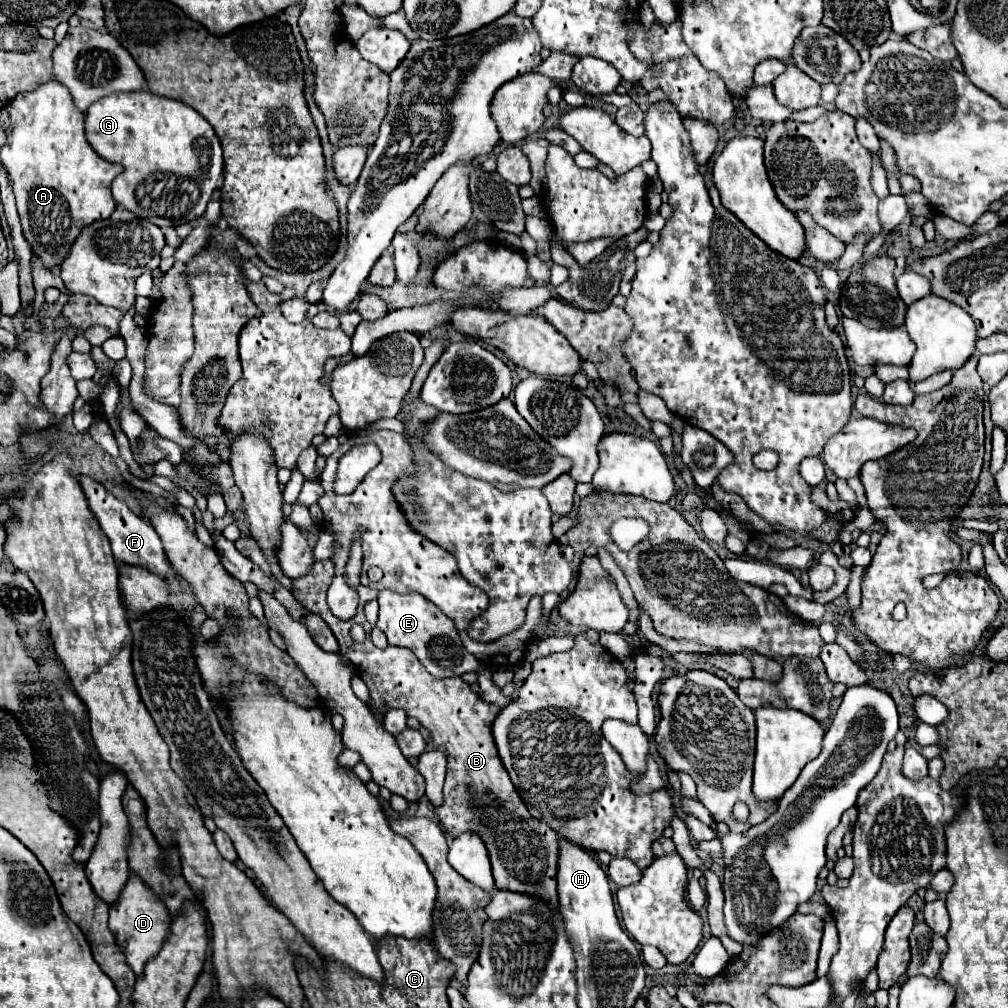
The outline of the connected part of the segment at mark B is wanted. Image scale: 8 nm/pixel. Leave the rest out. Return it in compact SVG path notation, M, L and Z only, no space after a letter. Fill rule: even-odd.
M318 561L314 563L312 571L306 577L294 579L294 597L310 611L320 615L328 627L332 629L332 633L336 635L338 643L340 643L340 655L350 659L362 681L368 685L370 689L370 697L374 703L374 709L380 713L388 713L390 709L404 709L408 717L416 717L422 727L426 727L432 735L432 747L444 751L446 761L448 761L448 771L446 771L446 781L444 781L444 805L436 807L436 813L440 817L440 823L444 825L446 833L450 833L452 837L458 837L462 831L476 831L484 843L486 849L490 853L490 861L492 861L492 873L494 873L494 881L498 889L510 889L510 891L522 891L526 895L534 895L536 899L546 899L546 903L550 903L550 907L558 907L558 895L556 895L556 865L558 865L558 835L556 831L552 831L548 825L540 825L538 819L534 819L526 805L522 803L518 791L514 789L506 769L502 767L502 761L498 757L496 751L496 743L490 731L490 725L494 723L500 707L486 703L480 699L480 695L476 695L468 683L464 683L460 677L448 677L448 679L436 679L432 677L422 663L412 655L412 651L408 649L398 649L398 647L386 647L386 649L378 649L374 647L374 643L370 641L370 623L364 617L364 601L360 601L360 609L356 613L356 617L352 617L350 621L340 621L338 617L334 617L328 609L326 594L329 586L335 576L334 564L332 561ZM354 623L360 623L366 631L366 639L362 643L354 643L354 639L350 637L350 629Z

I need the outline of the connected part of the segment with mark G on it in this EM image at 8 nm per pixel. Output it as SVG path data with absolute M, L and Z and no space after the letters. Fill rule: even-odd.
M148 91L114 93L92 103L86 111L86 139L102 159L120 163L124 167L124 173L112 181L114 201L158 227L176 227L186 221L198 221L204 215L214 189L218 187L218 179L224 167L222 145L212 125L192 107ZM150 175L158 175L158 191L152 191L152 197L144 195L138 199L136 189Z

